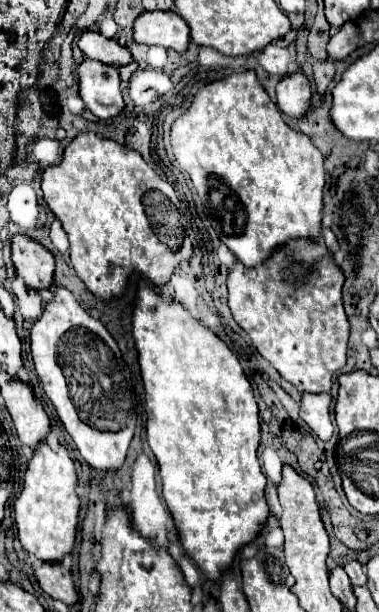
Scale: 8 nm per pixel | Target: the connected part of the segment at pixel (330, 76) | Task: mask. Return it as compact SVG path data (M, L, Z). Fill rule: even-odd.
M316 60L314 62L314 84L316 84L316 90L320 94L320 98L324 100L324 94L326 94L326 88L332 84L334 80L334 74L336 74L336 68L334 64L330 64L328 60L322 62L322 60Z

